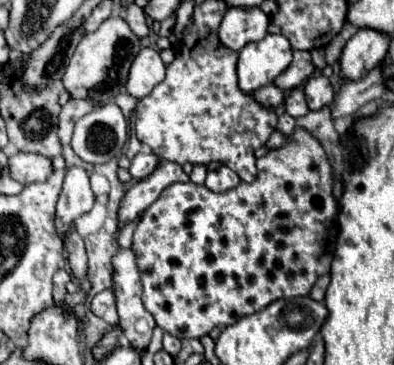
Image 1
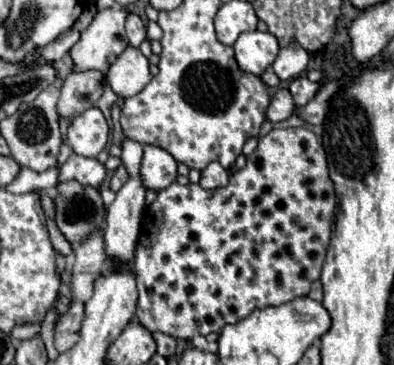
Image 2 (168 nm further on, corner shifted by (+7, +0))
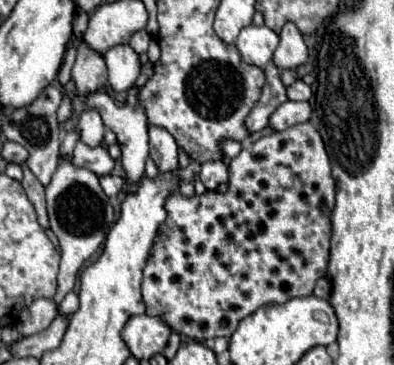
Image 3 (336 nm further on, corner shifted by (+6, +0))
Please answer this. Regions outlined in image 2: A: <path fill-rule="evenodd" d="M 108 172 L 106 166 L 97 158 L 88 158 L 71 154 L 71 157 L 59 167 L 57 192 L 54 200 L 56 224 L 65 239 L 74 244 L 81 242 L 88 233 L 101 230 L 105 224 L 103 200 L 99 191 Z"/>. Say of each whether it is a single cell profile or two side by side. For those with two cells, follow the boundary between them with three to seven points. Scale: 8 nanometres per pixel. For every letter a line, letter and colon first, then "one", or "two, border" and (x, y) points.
A: two, border (57, 184), (72, 179), (77, 180), (84, 186), (98, 188)

